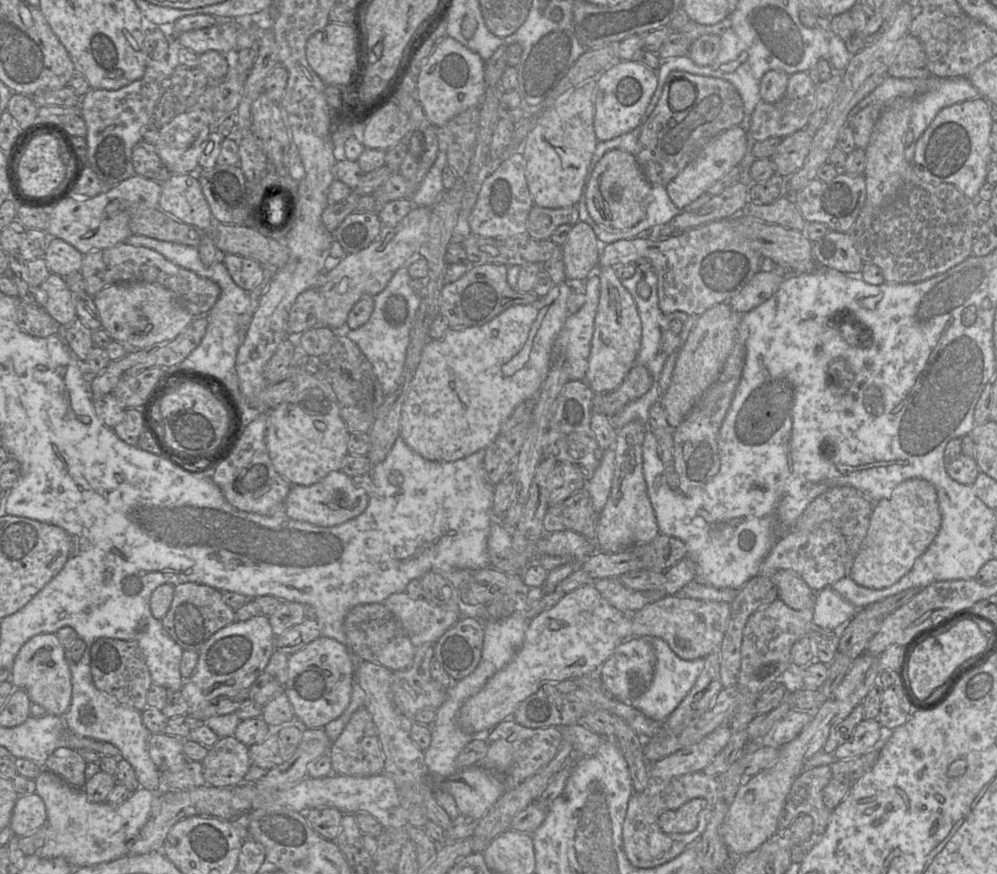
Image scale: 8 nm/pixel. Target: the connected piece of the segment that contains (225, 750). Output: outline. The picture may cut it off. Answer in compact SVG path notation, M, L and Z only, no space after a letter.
M234 735L220 738L202 761L207 785L231 787L243 782L252 766L249 747Z

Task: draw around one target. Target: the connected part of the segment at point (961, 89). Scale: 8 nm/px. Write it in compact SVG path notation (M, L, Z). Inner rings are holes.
M931 75L928 78L895 78L888 76L870 94L852 108L850 111L850 117L867 106L875 103L889 103L898 97L913 98L914 105L912 109L911 129L914 133L914 139L911 145L905 148L905 159L913 166L917 141L934 120L936 115L943 108L966 100L975 99L978 96L980 96L979 91L967 77L936 77Z

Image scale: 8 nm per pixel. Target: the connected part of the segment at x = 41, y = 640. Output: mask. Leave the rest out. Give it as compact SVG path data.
M39 634L26 642L15 657L11 669L11 683L24 690L32 703L39 704L48 714L63 717L72 699L72 681L65 648L56 634Z

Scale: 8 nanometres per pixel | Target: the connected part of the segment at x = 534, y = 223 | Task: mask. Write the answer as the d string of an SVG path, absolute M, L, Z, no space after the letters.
M533 205L527 219L527 233L537 240L550 240L552 233L560 225L573 226L579 220L576 206L551 209Z

